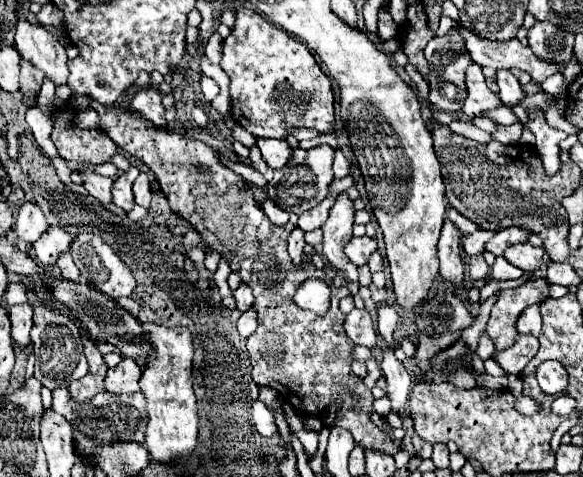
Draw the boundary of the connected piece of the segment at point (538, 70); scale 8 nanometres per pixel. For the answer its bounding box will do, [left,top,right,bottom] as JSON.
[461,29,567,96]

